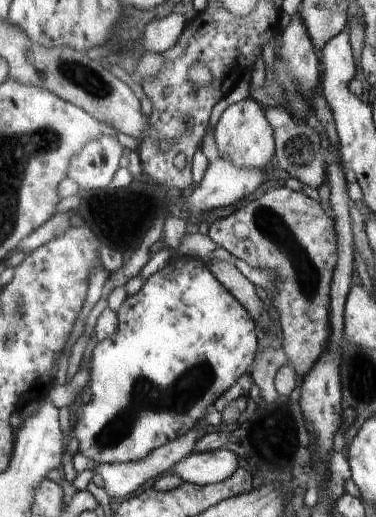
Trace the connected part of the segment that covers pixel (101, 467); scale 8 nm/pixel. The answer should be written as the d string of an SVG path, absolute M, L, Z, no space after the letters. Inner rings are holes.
M194 426L194 428L188 430L186 434L174 438L172 442L166 442L164 446L160 446L160 448L156 448L156 450L152 450L152 452L150 452L146 458L142 458L142 460L124 462L124 464L96 464L96 466L94 466L94 472L102 476L104 480L103 489L106 495L111 496L111 498L124 498L126 494L136 492L136 490L138 490L144 482L150 480L150 478L156 478L156 476L162 475L166 470L170 470L174 464L178 464L180 460L186 458L186 456L192 453L196 442L198 442L204 434L204 430L202 430L200 426Z

